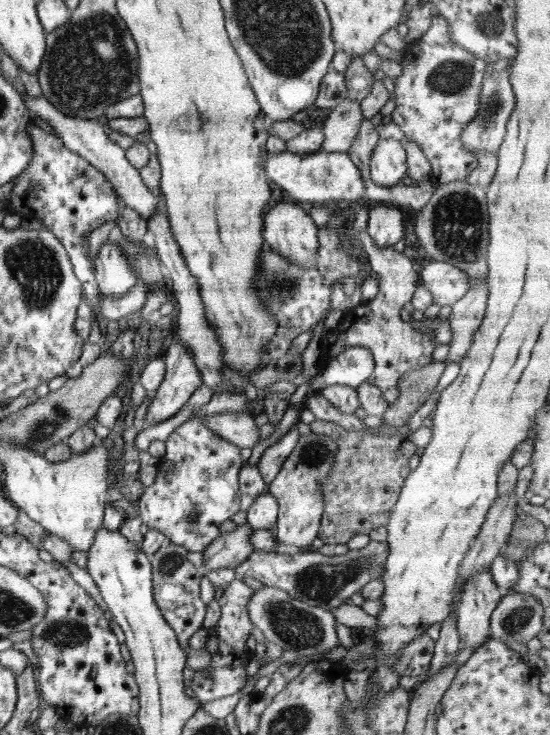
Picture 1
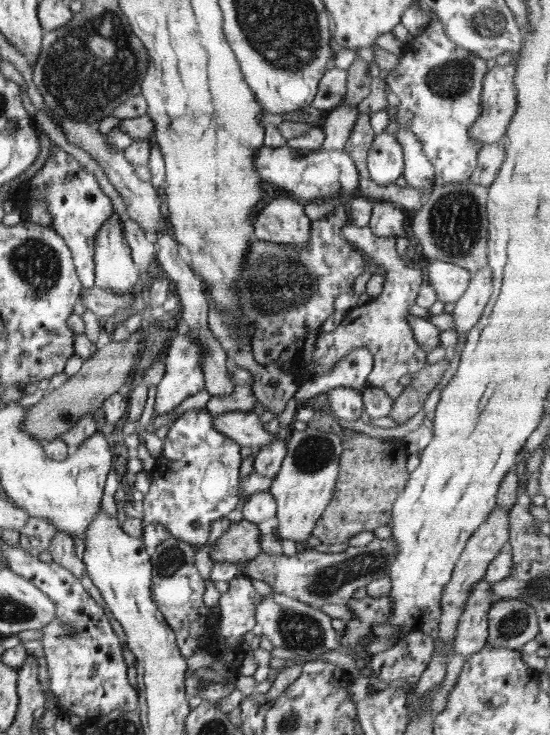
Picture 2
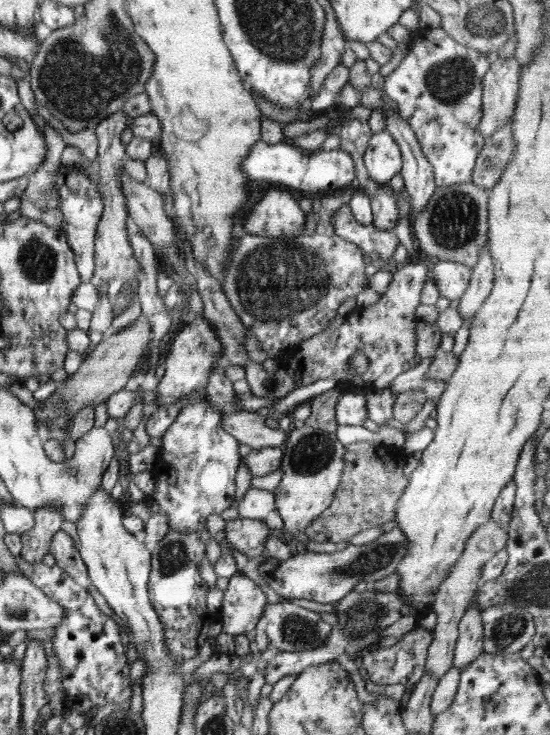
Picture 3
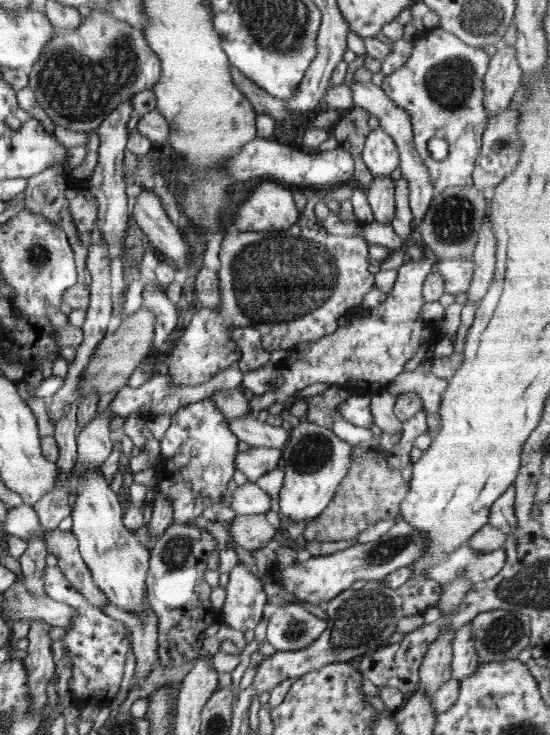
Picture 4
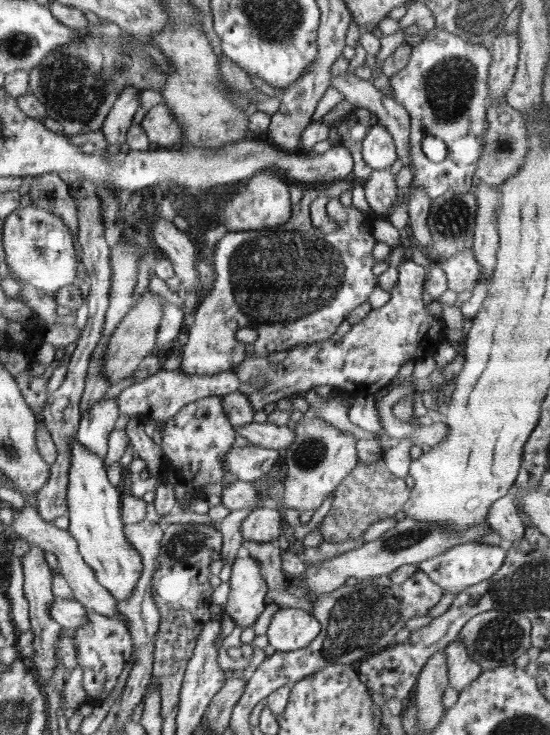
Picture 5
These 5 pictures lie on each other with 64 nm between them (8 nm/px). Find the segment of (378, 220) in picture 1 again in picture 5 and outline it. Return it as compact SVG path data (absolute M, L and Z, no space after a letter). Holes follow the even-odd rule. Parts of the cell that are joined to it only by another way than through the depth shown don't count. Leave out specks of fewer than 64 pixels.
M390 168L382 170L371 169L370 176L365 180L363 186L366 200L369 202L373 214L378 218L389 218L392 214L392 206L396 201L395 174Z

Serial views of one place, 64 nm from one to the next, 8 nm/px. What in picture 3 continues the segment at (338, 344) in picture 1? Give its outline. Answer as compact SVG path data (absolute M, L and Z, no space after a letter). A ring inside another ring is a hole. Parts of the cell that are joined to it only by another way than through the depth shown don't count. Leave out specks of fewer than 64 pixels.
M344 203L334 213L332 223L334 223L336 235L354 245L361 246L365 254L375 252L380 258L391 259L396 251L397 234L388 230L378 230L374 225L358 224L349 203ZM424 258L412 259L412 264L396 268L388 291L381 295L373 306L357 308L346 316L339 328L327 329L316 336L303 340L292 349L280 363L290 378L294 388L312 384L318 380L352 379L350 356L361 352L368 356L368 368L362 381L368 390L390 389L392 382L402 372L416 368L420 364L417 349L416 308L420 306L423 284L430 277L431 263Z

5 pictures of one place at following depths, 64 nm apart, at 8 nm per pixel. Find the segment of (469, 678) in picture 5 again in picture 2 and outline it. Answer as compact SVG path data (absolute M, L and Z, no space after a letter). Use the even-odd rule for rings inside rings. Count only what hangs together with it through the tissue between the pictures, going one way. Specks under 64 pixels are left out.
M482 578L471 590L453 642L455 654L458 656L462 655L467 659L487 644L489 610L497 600L493 598L490 587L491 583Z

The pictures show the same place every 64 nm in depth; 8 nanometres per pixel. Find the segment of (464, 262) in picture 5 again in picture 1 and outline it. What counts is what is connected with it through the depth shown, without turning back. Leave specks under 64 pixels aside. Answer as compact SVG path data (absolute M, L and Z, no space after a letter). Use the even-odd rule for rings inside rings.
M429 260L419 278L420 284L432 294L433 304L440 307L453 307L468 293L471 286L466 272L440 261Z

